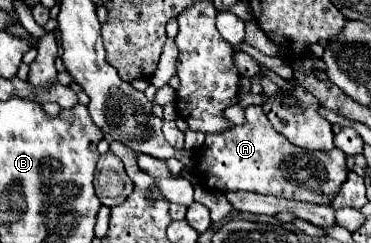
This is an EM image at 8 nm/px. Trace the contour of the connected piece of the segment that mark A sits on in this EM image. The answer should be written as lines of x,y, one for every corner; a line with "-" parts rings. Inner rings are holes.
261,107
245,109
247,123
229,131
207,135
197,157
197,175
203,187
211,191
251,191
303,203
329,205
347,179
345,153
299,149
279,135

